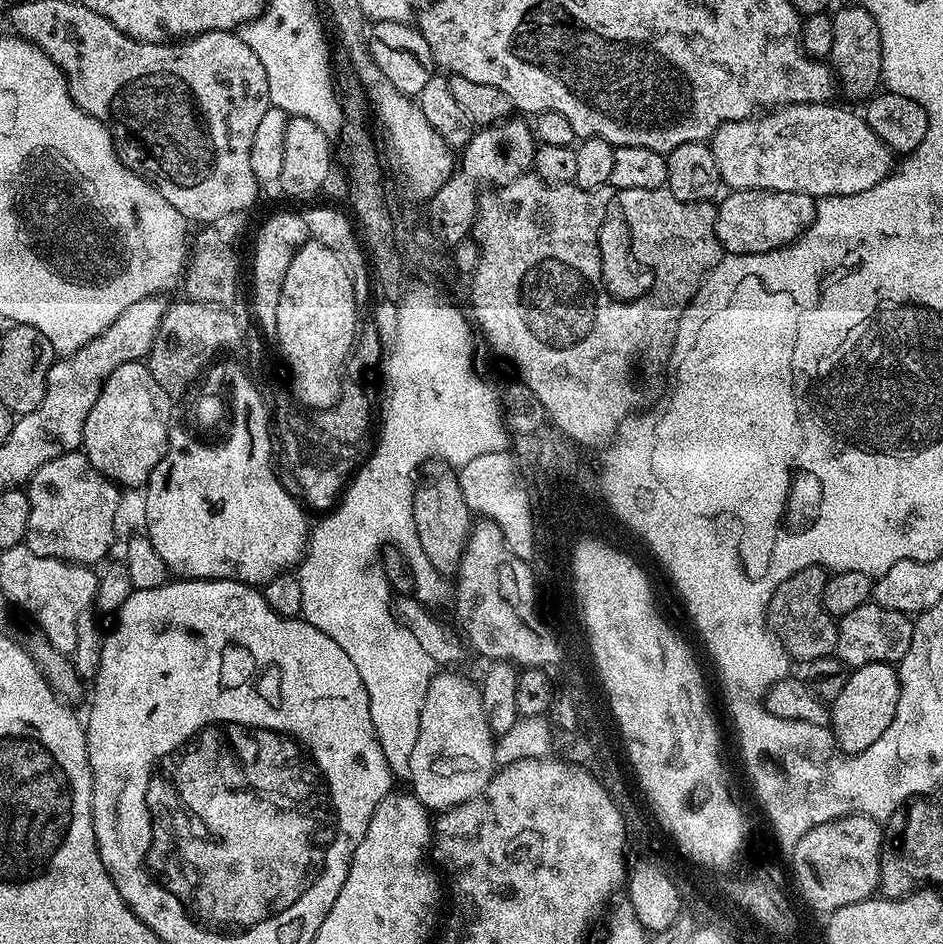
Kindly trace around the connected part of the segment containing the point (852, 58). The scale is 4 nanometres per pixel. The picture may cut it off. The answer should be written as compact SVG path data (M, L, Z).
M859 2L831 13L834 42L830 46L830 67L838 81L839 91L848 100L867 101L876 95L882 84L882 38L876 20Z

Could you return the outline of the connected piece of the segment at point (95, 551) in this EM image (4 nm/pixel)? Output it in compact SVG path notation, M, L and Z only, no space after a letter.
M83 451L67 452L42 466L26 485L30 522L24 544L42 558L96 566L116 540L121 489L88 461Z

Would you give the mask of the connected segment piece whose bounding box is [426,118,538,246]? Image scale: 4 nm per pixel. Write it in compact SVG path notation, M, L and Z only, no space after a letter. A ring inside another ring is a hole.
M516 119L499 120L496 124L485 124L479 130L473 131L470 142L462 149L461 156L464 157L461 160L459 157L458 167L453 171L452 177L427 201L428 220L443 237L448 238L451 245L455 246L457 242L471 235L481 189L485 186L509 184L533 171L538 147L534 128L529 121L527 124L524 120Z

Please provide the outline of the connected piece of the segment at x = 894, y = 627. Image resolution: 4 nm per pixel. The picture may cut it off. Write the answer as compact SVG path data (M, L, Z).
M869 602L850 610L850 614L839 617L836 625L835 659L844 663L845 669L855 670L871 664L899 665L910 648L913 617L907 612L886 610Z

